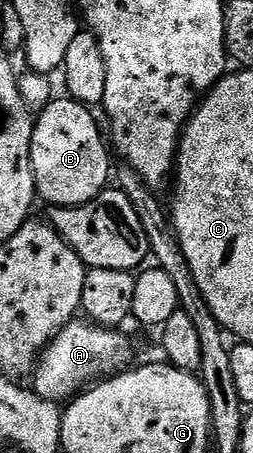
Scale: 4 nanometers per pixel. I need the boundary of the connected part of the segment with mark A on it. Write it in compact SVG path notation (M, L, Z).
M81 318L66 324L62 332L45 349L35 369L37 395L44 400L69 402L89 384L88 380L93 382L98 378L116 376L132 369L135 364L133 344L123 333L121 330L94 326Z

